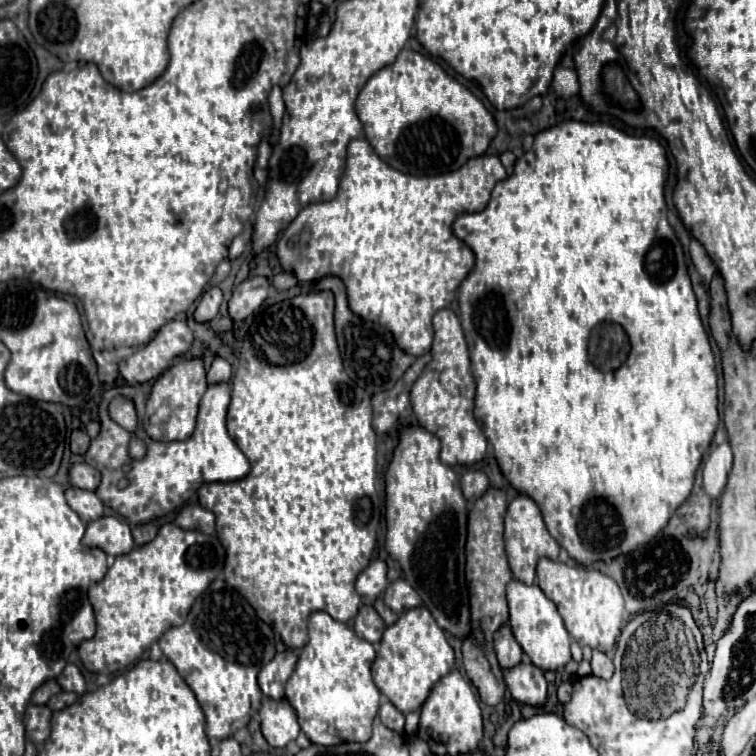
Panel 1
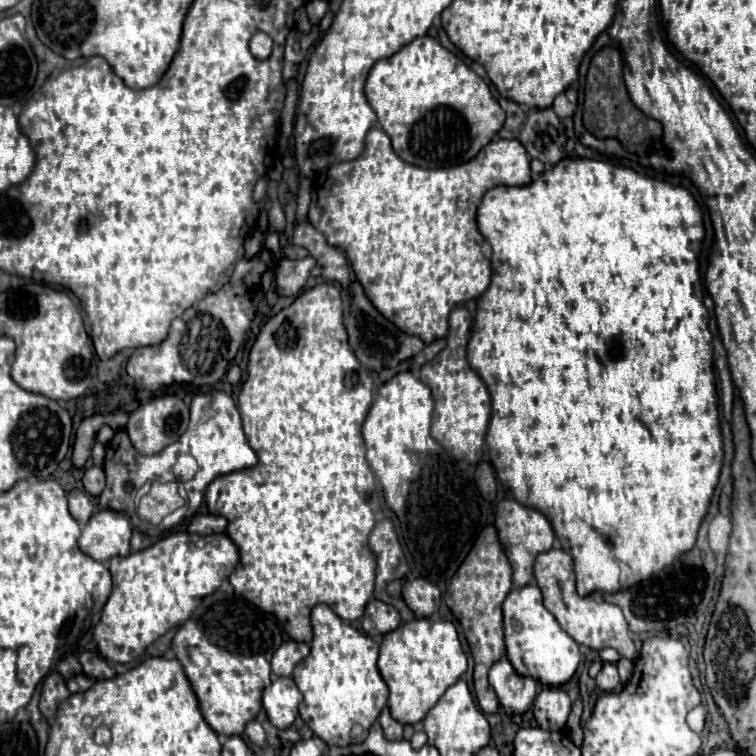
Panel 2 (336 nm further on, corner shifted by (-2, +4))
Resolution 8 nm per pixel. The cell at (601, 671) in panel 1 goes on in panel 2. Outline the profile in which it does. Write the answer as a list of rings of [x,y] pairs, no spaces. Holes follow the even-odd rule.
[[[605,662],[605,664],[603,664],[603,670],[597,674],[595,682],[597,682],[597,688],[603,690],[603,692],[613,692],[613,690],[617,690],[617,688],[619,688],[617,666]]]

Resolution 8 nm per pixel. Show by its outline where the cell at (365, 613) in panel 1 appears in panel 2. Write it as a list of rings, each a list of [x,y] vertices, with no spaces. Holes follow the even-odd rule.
[[[371,600],[365,608],[361,626],[369,636],[377,636],[377,634],[387,634],[387,632],[395,630],[399,626],[399,622],[401,622],[399,612],[393,606],[385,604],[381,600]]]

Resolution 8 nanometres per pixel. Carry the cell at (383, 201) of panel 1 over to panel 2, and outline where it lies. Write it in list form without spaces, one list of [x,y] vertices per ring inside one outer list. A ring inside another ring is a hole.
[[[371,128],[363,154],[353,162],[331,166],[323,186],[309,208],[311,224],[331,246],[341,246],[351,260],[357,280],[375,308],[397,328],[419,336],[425,344],[447,336],[447,318],[459,304],[479,298],[491,280],[491,264],[481,252],[483,236],[477,228],[477,206],[483,194],[495,186],[527,186],[531,182],[531,158],[519,140],[495,138],[467,164],[451,168],[419,168],[403,162],[391,148],[381,128]]]

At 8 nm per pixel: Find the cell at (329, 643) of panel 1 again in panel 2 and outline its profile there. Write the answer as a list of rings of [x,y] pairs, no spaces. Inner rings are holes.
[[[317,604],[311,610],[311,626],[315,634],[311,652],[293,670],[293,680],[303,692],[299,714],[327,744],[359,744],[367,738],[369,726],[379,718],[379,712],[389,698],[389,688],[377,668],[379,644],[365,632],[341,620],[327,604]]]

